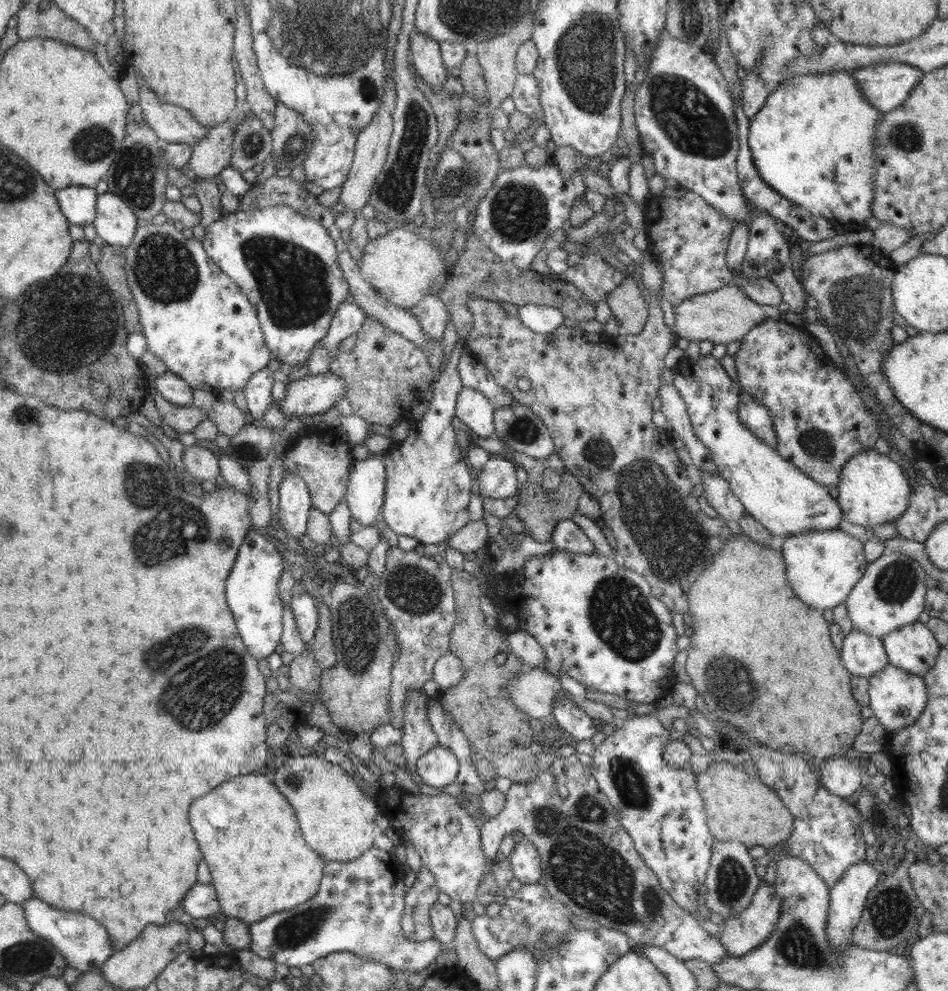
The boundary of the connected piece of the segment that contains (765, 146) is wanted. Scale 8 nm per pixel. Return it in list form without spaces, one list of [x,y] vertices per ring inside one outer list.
[[[833,70],[832,72],[811,72],[804,76],[791,76],[780,83],[774,92],[771,92],[764,101],[762,108],[749,119],[748,146],[754,160],[754,167],[760,173],[760,177],[768,187],[772,188],[788,201],[803,207],[811,212],[813,216],[818,216],[828,220],[838,235],[843,238],[848,232],[868,230],[866,222],[874,218],[872,212],[872,201],[874,201],[874,176],[876,176],[876,155],[874,155],[874,141],[876,140],[876,127],[884,111],[874,108],[861,93],[855,78],[851,75],[851,70]]]

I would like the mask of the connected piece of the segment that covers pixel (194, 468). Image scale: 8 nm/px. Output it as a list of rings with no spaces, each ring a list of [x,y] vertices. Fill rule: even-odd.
[[[184,446],[181,461],[192,479],[200,479],[207,485],[219,475],[219,462],[210,450],[200,446]]]

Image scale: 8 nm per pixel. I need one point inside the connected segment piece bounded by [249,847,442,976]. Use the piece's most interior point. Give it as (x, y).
(358, 908)

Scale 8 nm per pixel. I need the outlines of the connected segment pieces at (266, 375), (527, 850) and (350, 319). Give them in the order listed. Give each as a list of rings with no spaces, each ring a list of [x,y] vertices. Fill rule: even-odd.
[[[266,366],[262,370],[255,372],[246,383],[244,396],[248,406],[249,420],[256,419],[262,422],[268,408],[274,404],[271,390],[275,380],[272,373]]]
[[[529,840],[515,843],[508,859],[514,878],[524,885],[536,884],[542,878],[541,856]]]
[[[343,303],[340,304],[335,317],[332,317],[331,326],[327,335],[317,342],[316,345],[323,344],[331,352],[332,358],[335,358],[339,352],[340,342],[352,334],[356,334],[363,325],[366,316],[364,311],[357,305]]]

